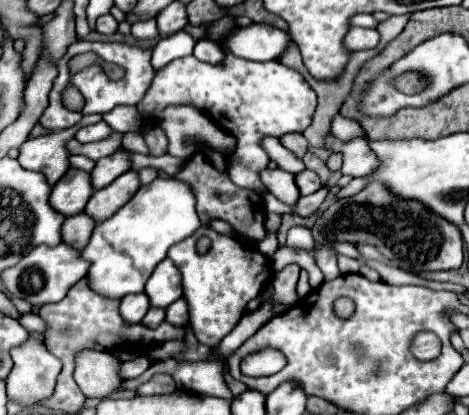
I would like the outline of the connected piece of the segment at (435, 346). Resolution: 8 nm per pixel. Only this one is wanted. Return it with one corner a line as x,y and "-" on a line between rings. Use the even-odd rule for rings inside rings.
418,333
410,347
412,355
420,361
434,359
440,355
440,339
434,333

